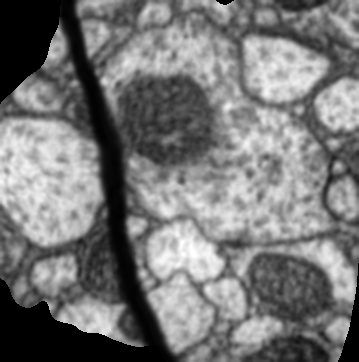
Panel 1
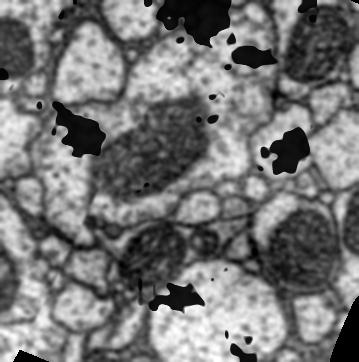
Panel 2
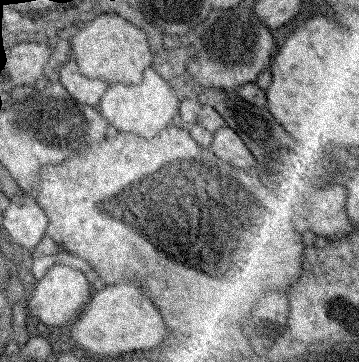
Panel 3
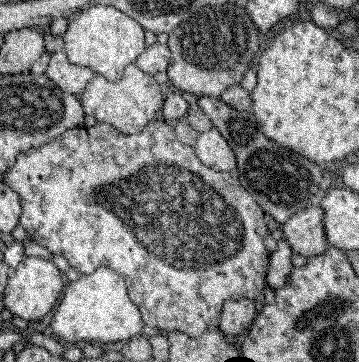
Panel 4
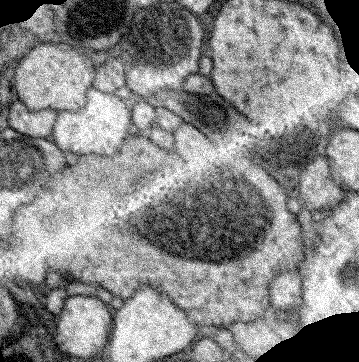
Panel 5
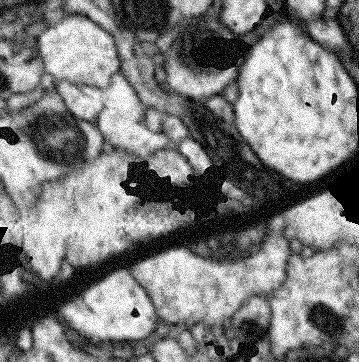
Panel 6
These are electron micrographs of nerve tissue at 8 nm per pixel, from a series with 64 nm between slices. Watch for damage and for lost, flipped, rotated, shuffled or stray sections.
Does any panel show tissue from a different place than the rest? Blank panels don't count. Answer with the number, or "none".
none

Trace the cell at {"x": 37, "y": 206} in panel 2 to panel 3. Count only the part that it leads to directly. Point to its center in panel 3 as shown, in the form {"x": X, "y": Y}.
{"x": 271, "y": 317}

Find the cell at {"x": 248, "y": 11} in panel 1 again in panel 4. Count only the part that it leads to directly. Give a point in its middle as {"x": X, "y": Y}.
{"x": 160, "y": 344}

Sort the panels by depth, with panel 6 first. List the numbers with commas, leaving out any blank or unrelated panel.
6, 3, 5, 4, 2, 1

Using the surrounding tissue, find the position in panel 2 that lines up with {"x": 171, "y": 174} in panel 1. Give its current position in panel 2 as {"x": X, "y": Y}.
{"x": 203, "y": 146}

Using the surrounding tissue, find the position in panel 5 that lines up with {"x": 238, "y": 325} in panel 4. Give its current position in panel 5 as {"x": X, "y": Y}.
{"x": 289, "y": 294}

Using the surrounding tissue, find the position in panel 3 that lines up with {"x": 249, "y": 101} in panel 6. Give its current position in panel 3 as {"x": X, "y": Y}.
{"x": 281, "y": 86}

